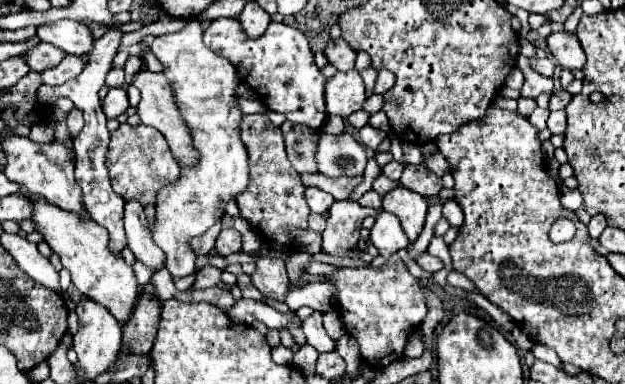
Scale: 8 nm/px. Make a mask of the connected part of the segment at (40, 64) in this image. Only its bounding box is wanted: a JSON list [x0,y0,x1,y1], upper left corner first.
[19,43,65,73]

